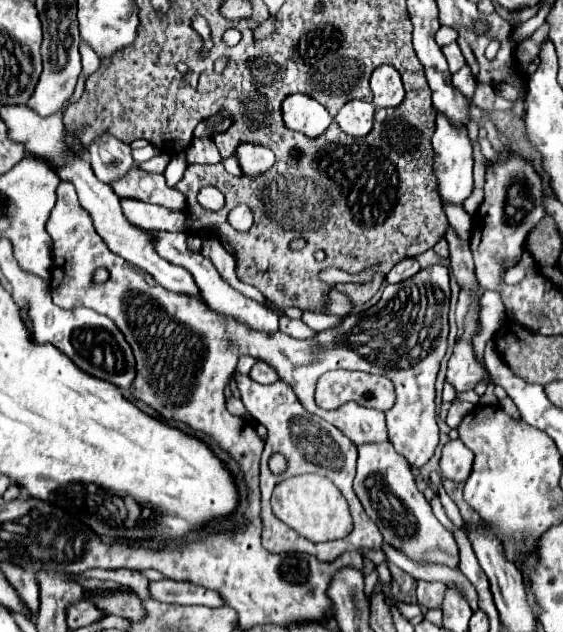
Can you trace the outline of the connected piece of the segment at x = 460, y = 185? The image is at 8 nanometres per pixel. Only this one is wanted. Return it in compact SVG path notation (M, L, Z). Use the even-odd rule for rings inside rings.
M437 114L435 134L433 134L433 150L435 150L435 174L439 180L439 196L443 202L463 204L473 192L473 146L467 136L467 128L455 128L455 124L445 116Z

